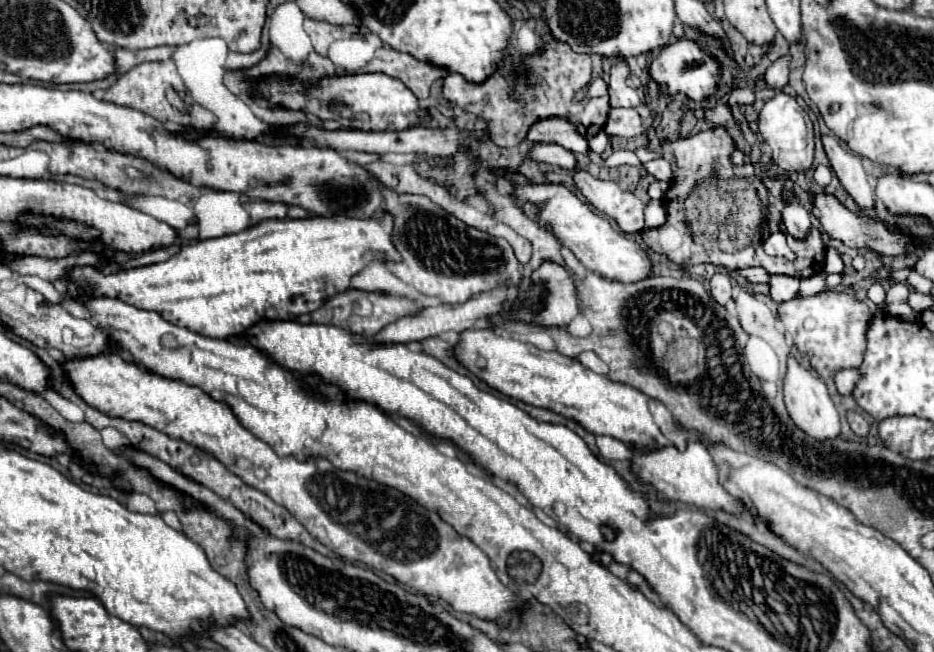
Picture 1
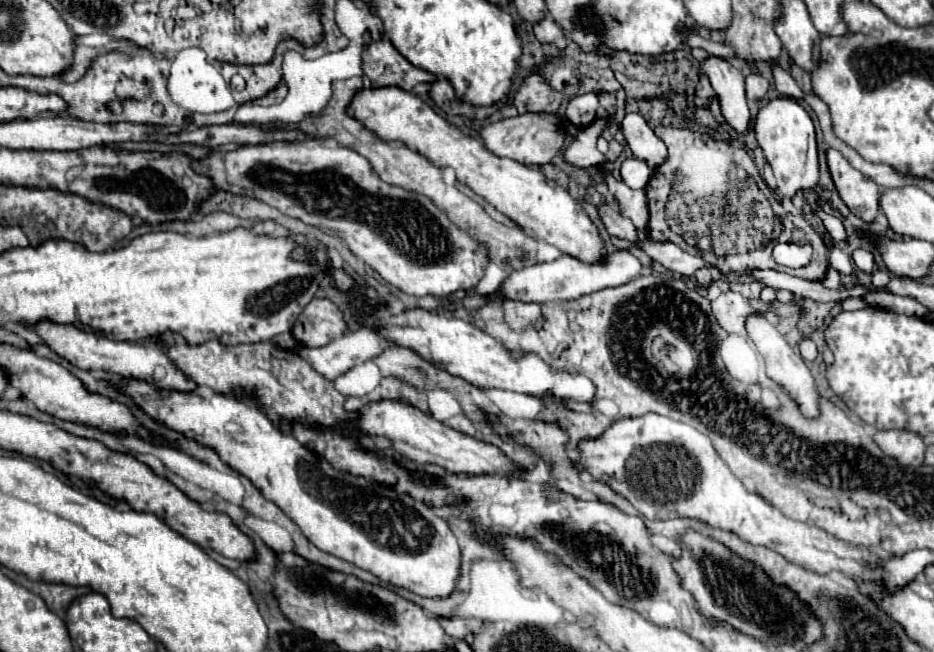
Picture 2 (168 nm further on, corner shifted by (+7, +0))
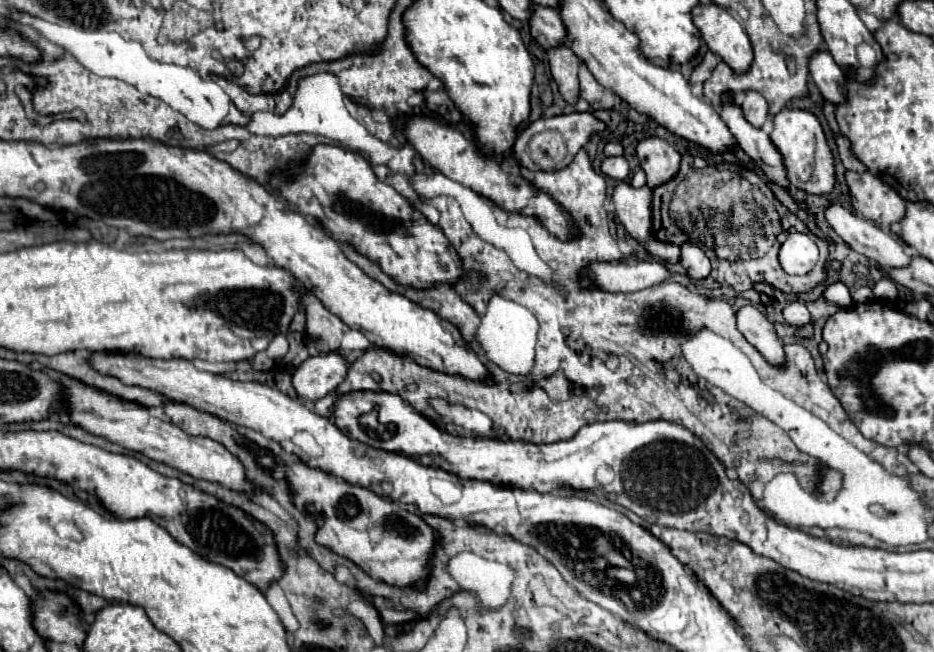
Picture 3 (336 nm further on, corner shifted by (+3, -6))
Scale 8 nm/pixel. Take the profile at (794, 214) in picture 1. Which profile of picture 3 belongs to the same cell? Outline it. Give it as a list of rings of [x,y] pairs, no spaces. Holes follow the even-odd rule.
[[[783,109],[775,115],[775,129],[771,133],[771,141],[783,155],[783,161],[789,171],[789,181],[793,187],[811,193],[831,193],[835,185],[835,161],[833,153],[827,145],[827,137],[819,119],[803,109]]]

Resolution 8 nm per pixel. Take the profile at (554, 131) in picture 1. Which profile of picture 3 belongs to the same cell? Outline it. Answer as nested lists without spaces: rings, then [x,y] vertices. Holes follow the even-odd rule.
[[[619,183],[613,197],[615,213],[625,231],[637,243],[647,243],[651,239],[651,189],[647,185],[635,189],[629,183]]]

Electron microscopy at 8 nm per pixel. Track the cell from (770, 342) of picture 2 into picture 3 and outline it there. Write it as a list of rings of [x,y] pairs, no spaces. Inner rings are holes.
[[[743,305],[737,313],[737,329],[743,333],[743,337],[769,361],[775,365],[781,365],[785,359],[783,343],[779,341],[773,323],[767,321],[767,317],[753,305]]]

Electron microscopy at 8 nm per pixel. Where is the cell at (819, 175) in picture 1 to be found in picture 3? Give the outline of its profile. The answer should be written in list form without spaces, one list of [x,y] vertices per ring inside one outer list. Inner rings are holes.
[[[847,171],[847,185],[853,209],[877,223],[877,227],[889,227],[905,217],[905,201],[873,173]]]

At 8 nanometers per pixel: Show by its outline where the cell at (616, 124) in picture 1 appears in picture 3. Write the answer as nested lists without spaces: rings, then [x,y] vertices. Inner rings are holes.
[[[659,137],[643,139],[637,145],[637,157],[641,161],[641,169],[647,173],[647,185],[651,189],[671,181],[681,163],[681,155],[675,151],[675,147]]]

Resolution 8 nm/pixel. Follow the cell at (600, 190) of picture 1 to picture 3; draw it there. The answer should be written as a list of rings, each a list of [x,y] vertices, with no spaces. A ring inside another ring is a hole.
[[[651,239],[651,241],[645,243],[645,249],[647,249],[651,255],[657,255],[657,257],[661,257],[661,259],[667,261],[667,263],[679,263],[679,257],[681,257],[679,247],[673,245],[673,243],[663,243],[663,241]]]

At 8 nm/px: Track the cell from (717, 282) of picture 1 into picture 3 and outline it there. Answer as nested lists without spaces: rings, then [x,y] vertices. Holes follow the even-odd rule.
[[[695,243],[681,245],[681,265],[685,267],[687,275],[695,281],[705,279],[711,273],[711,263],[709,263],[705,251]]]

